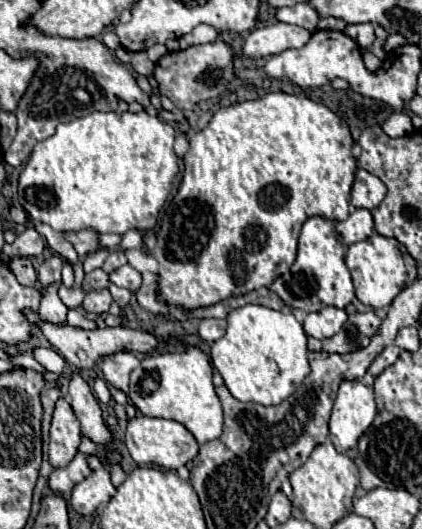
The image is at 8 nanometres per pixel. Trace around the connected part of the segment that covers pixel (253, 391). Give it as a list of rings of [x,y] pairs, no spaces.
[[[248,304],[242,308],[236,308],[228,314],[228,328],[226,334],[212,344],[212,366],[222,374],[224,384],[228,386],[230,394],[240,402],[258,402],[264,406],[280,404],[286,396],[290,396],[300,382],[310,372],[308,366],[308,348],[306,348],[306,332],[302,330],[302,324],[294,318],[292,312],[276,312],[264,306]]]

